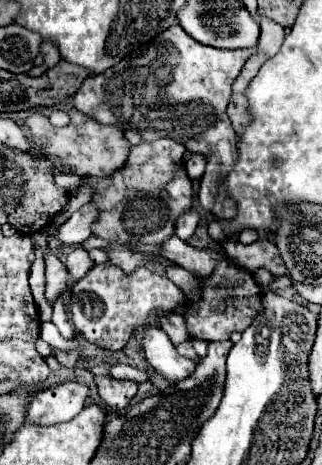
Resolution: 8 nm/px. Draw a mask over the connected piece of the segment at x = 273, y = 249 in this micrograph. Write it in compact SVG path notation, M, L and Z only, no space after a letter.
M228 239L222 243L222 247L230 257L238 259L242 265L248 265L248 269L252 271L264 267L272 275L289 276L289 270L278 253L278 247L270 239L258 239L250 245L242 245L238 239Z

